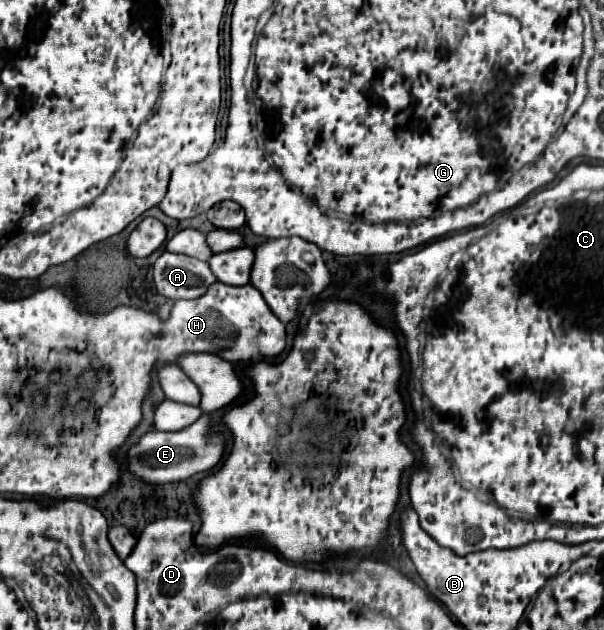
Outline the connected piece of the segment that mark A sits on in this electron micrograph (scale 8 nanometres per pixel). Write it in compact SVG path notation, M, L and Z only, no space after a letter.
M162 252L154 264L156 290L170 300L200 298L212 282L216 280L206 262L184 254Z

